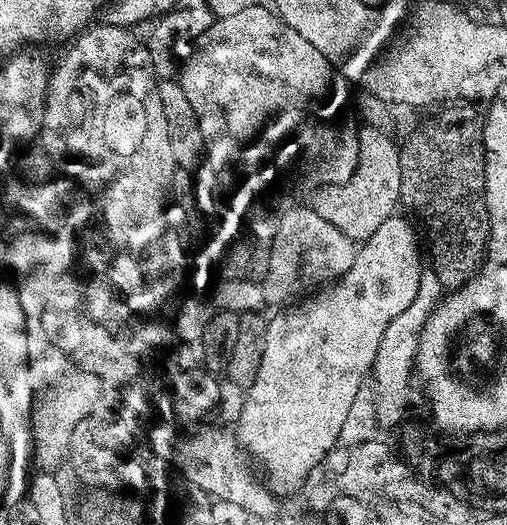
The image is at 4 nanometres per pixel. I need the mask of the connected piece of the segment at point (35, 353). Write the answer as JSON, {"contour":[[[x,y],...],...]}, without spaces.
{"contour":[[[33,306],[33,310],[25,313],[25,323],[27,324],[27,360],[29,361],[31,392],[33,393],[33,433],[37,436],[49,434],[46,436],[45,443],[43,443],[42,446],[40,443],[39,449],[35,454],[35,462],[36,465],[51,465],[50,467],[56,468],[65,461],[65,450],[63,447],[67,442],[66,436],[71,432],[75,432],[75,424],[79,424],[79,420],[83,420],[88,414],[94,413],[94,411],[100,407],[97,405],[103,402],[103,391],[99,380],[95,376],[91,376],[86,370],[78,368],[78,366],[49,339],[49,334],[45,330],[46,322],[37,322],[37,306]]]}

